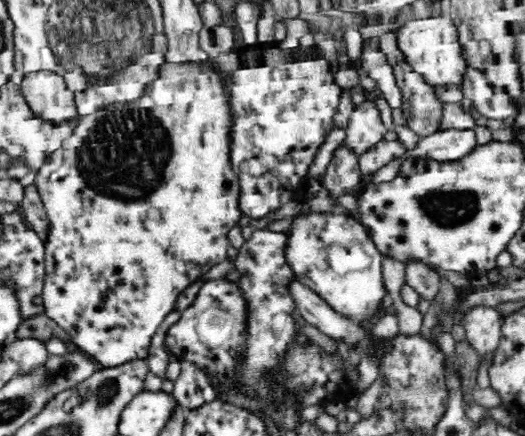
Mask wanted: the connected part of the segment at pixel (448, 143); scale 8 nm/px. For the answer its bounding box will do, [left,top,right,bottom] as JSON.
[413,129,478,161]

